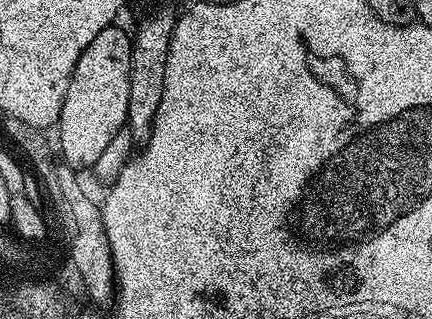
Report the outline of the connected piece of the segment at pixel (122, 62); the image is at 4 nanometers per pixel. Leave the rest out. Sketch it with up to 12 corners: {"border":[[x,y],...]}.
{"border":[[129,31],[78,56],[58,123],[63,165],[91,171],[125,129]]}

